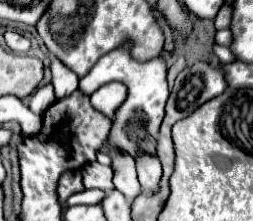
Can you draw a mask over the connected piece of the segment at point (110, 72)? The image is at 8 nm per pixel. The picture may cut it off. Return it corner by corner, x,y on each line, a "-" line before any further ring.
120,47
98,59
98,63
80,79
80,91
84,91
84,94
90,96
98,87
102,87
104,83
110,83
110,81
122,81
128,87
128,97
122,103
122,107
118,109
118,115
116,115
112,131
110,131
110,139
108,139
110,147
128,151
134,157
138,155
140,149
154,151
158,127
164,119
164,105
166,105
166,99
170,93
168,83
166,83
166,65
164,65
162,57
146,61
146,63
138,63
130,57
128,47

